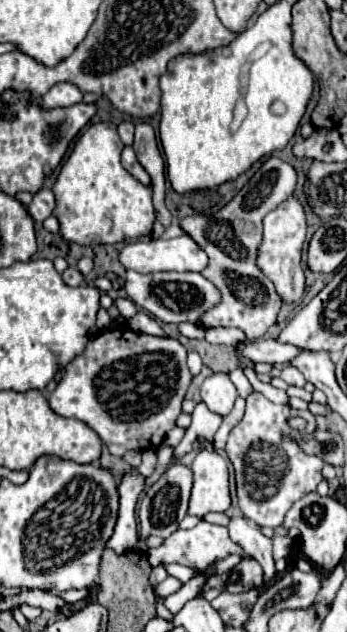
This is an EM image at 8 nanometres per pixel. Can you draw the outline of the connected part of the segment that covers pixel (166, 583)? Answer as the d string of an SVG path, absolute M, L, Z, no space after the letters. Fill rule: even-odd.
M166 577L166 579L156 587L156 591L158 591L160 597L168 597L170 593L178 591L180 587L182 587L182 583L180 583L176 577Z

